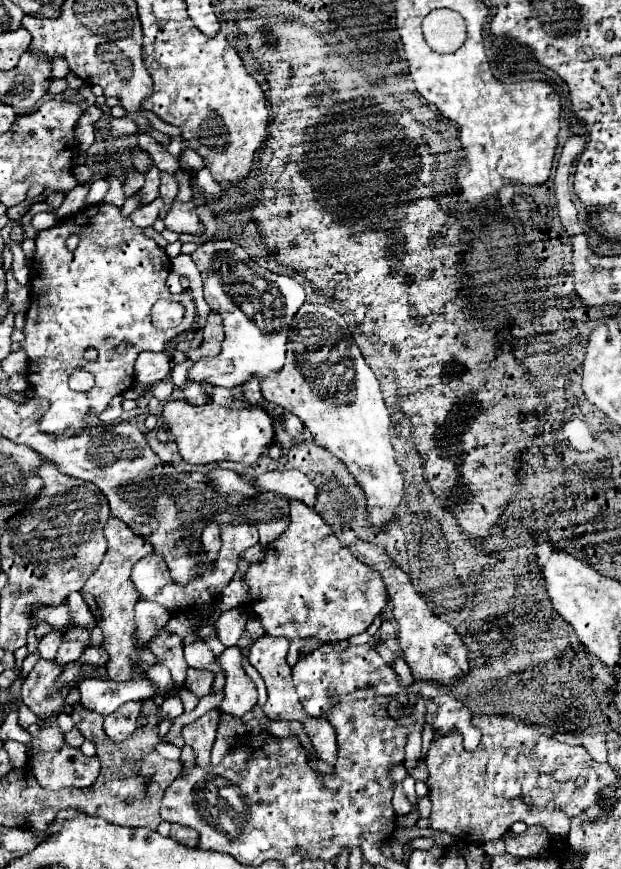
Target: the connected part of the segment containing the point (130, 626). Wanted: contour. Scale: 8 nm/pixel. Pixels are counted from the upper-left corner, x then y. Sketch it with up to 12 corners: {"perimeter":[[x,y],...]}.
{"perimeter":[[116,516],[102,564],[82,590],[104,632],[108,678],[124,682],[154,664],[134,650],[132,566],[152,554]]}

